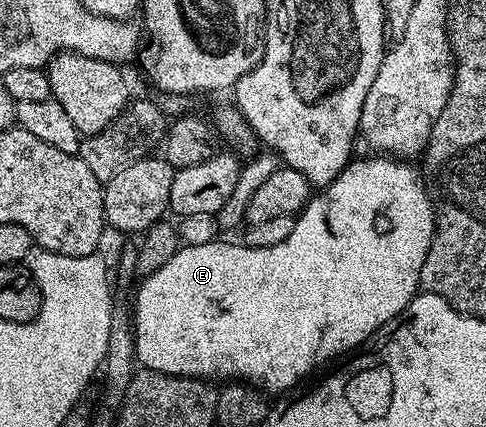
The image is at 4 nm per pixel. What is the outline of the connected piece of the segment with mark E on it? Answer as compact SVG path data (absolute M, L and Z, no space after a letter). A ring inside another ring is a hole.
M385 154L371 155L371 160L351 159L345 170L332 183L321 189L322 196L311 195L306 207L298 213L292 234L276 246L251 248L244 242L239 244L205 244L204 246L182 246L160 270L141 281L138 293L132 299L135 330L135 357L142 368L163 372L165 376L193 376L207 382L249 382L263 393L286 392L294 388L313 368L341 352L353 353L373 336L377 328L396 318L414 300L420 291L420 270L424 258L432 246L434 237L434 207L419 169L410 162L399 162Z

